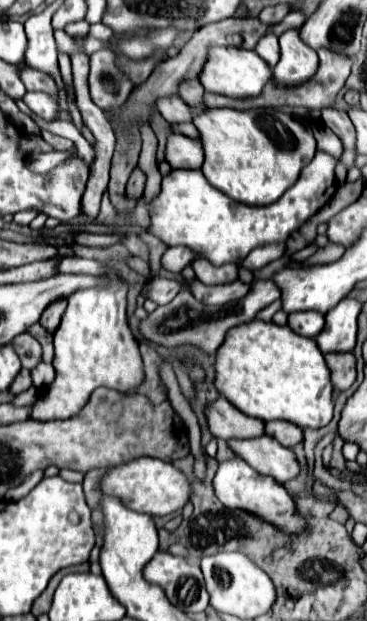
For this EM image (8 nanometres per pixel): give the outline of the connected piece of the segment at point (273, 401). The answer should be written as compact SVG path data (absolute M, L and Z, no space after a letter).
M254 319L226 333L226 339L216 355L216 389L242 413L258 417L266 423L284 419L302 429L320 429L326 427L334 417L334 387L330 381L330 369L326 367L324 353L318 349L314 339L306 339L294 333L288 325L280 327L272 321L266 323Z

